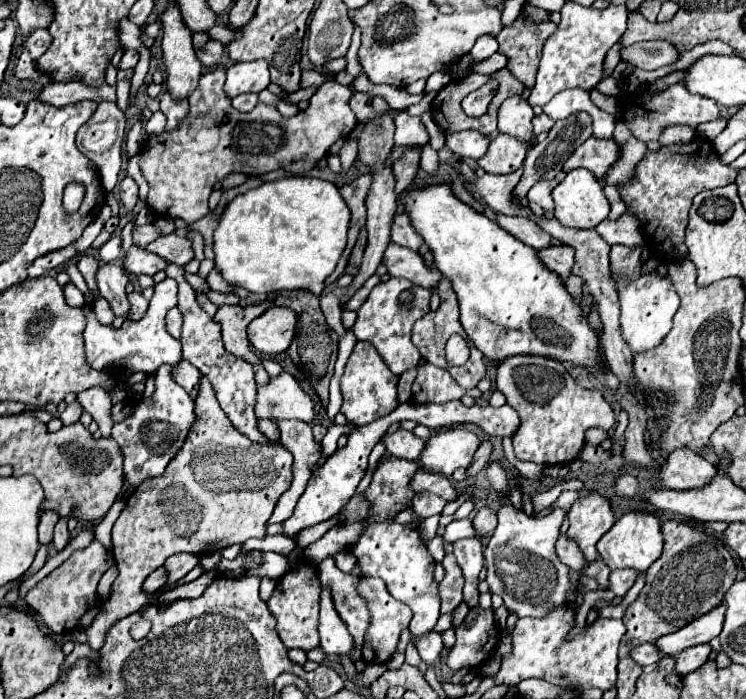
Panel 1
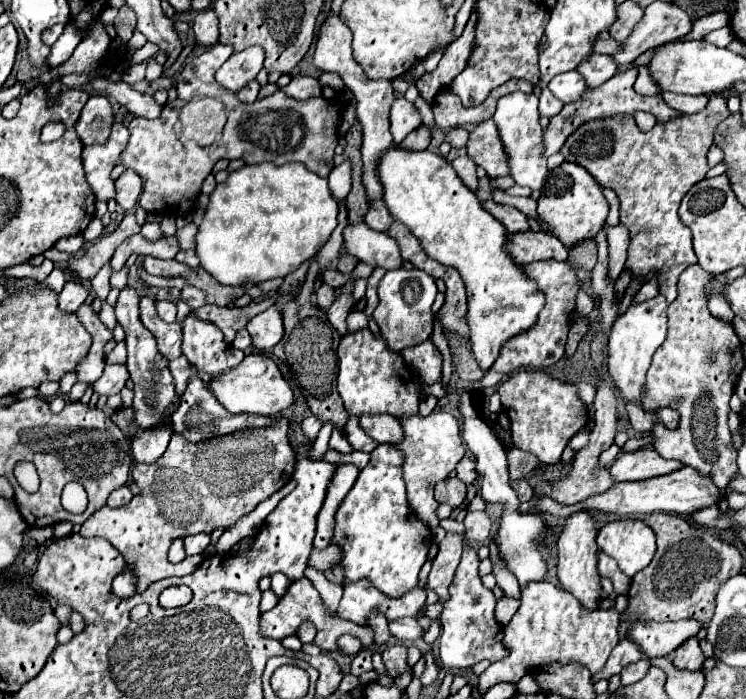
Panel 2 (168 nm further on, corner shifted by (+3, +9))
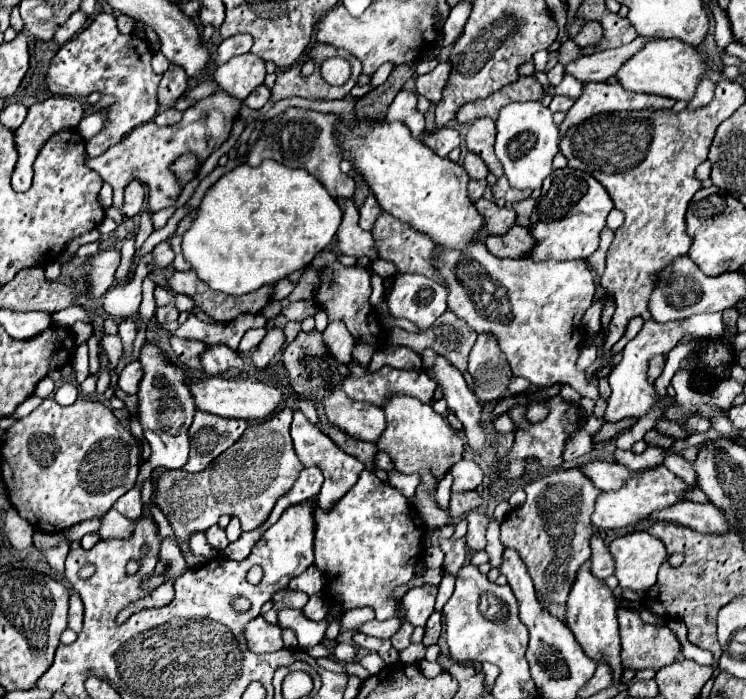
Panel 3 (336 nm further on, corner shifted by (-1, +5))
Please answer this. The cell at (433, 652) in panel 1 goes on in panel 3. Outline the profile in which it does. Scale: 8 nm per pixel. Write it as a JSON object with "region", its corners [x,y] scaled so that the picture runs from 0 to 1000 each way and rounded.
{"region":[[[528,881],[520,887],[496,887],[493,893],[477,898],[477,904],[485,904],[491,910],[504,910],[504,913],[523,913],[534,904],[534,898],[536,898],[536,887]]]}

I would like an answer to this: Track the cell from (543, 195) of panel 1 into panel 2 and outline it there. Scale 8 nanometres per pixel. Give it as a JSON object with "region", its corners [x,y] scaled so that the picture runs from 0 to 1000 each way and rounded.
{"region":[[[686,132],[668,143],[665,163],[660,169],[668,180],[673,206],[678,212],[678,220],[684,223],[684,252],[692,258],[694,266],[708,266],[713,272],[724,272],[732,260],[735,240],[732,229],[727,226],[727,183],[721,177],[721,140],[716,134],[702,132]]]}

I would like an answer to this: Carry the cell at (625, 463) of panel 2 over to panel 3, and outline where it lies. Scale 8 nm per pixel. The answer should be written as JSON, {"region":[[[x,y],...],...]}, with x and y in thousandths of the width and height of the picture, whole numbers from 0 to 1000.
{"region":[[[794,658],[794,661],[777,664],[775,670],[804,701],[828,701],[845,681],[853,678],[853,675],[842,672],[839,667],[834,667],[834,664],[826,664],[826,661],[804,661],[804,658]]]}

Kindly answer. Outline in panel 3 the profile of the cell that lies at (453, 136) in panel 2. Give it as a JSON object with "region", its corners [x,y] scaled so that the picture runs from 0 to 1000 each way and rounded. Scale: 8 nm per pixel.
{"region":[[[587,183],[582,189],[568,189],[566,200],[576,215],[582,215],[592,226],[617,209],[617,192],[606,183]]]}

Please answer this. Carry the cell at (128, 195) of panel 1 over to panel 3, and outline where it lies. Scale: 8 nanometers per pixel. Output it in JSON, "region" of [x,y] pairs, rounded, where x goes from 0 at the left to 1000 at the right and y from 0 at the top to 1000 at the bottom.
{"region":[[[185,258],[174,260],[169,266],[169,275],[166,275],[166,292],[161,298],[161,303],[172,312],[182,309],[188,300],[190,300],[190,292],[193,292],[193,283],[196,283],[196,269],[193,263],[188,263]]]}

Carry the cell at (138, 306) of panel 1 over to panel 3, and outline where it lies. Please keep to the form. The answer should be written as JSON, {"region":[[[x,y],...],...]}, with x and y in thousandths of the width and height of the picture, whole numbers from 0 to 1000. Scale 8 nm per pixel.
{"region":[[[228,481],[228,492],[231,492],[231,501],[236,504],[236,509],[257,529],[273,529],[268,526],[268,504],[273,504],[273,498],[279,498],[279,492],[273,489],[263,489],[263,486],[241,486],[241,484],[233,484]]]}

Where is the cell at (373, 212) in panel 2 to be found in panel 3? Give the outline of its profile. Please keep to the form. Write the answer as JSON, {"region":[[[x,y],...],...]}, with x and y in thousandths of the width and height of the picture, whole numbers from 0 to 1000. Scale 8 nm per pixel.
{"region":[[[499,278],[491,280],[488,292],[483,295],[483,326],[485,326],[485,329],[496,329],[509,303],[512,303],[512,298],[507,295],[504,283],[501,283]]]}

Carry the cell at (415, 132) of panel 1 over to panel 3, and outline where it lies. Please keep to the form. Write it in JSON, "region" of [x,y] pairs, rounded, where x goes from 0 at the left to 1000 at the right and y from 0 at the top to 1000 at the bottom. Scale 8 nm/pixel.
{"region":[[[536,129],[528,140],[528,146],[517,157],[517,172],[542,175],[555,197],[563,197],[568,189],[568,163],[558,157],[558,134],[547,129]]]}

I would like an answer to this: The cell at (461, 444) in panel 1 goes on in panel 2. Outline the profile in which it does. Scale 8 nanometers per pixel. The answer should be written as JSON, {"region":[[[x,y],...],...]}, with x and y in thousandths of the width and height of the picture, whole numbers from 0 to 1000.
{"region":[[[579,589],[571,598],[563,598],[560,592],[552,598],[542,598],[539,612],[542,612],[542,632],[534,635],[534,641],[544,652],[542,687],[547,698],[547,718],[558,732],[558,738],[574,755],[582,758],[587,753],[587,741],[582,735],[587,727],[587,718],[582,715],[582,695],[584,690],[601,684],[601,678],[611,670],[617,655],[625,649],[625,641],[617,624],[617,609],[614,609],[614,601],[601,589]]]}

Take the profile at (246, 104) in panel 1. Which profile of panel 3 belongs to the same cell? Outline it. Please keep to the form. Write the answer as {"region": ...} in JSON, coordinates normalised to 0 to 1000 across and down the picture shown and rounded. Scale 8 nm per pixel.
{"region":[[[346,123],[327,146],[330,146],[330,152],[335,152],[338,157],[349,157],[359,143],[362,143],[362,129],[359,129],[357,123]]]}

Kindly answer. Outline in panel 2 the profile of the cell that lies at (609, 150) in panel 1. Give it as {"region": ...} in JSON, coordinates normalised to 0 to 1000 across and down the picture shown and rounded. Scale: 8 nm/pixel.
{"region":[[[962,134],[954,137],[949,152],[938,163],[914,166],[909,172],[901,172],[895,177],[879,177],[871,189],[858,189],[850,169],[845,163],[823,166],[823,169],[802,169],[780,177],[753,209],[753,220],[761,232],[772,232],[783,237],[804,266],[820,269],[831,283],[831,318],[845,329],[845,355],[842,355],[842,372],[839,383],[847,386],[850,395],[871,398],[882,392],[885,398],[885,418],[893,423],[895,432],[906,426],[906,403],[914,386],[920,386],[925,378],[933,375],[930,358],[928,358],[928,335],[925,329],[912,318],[909,312],[909,295],[917,278],[938,258],[946,255],[952,235],[946,229],[949,212],[957,203],[960,183],[965,172],[973,172],[979,166],[973,155],[973,137]]]}

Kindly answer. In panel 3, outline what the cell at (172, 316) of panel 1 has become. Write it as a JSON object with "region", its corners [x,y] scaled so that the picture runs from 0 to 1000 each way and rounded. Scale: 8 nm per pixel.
{"region":[[[217,438],[209,443],[209,458],[212,461],[233,461],[239,458],[239,441],[236,438]]]}

